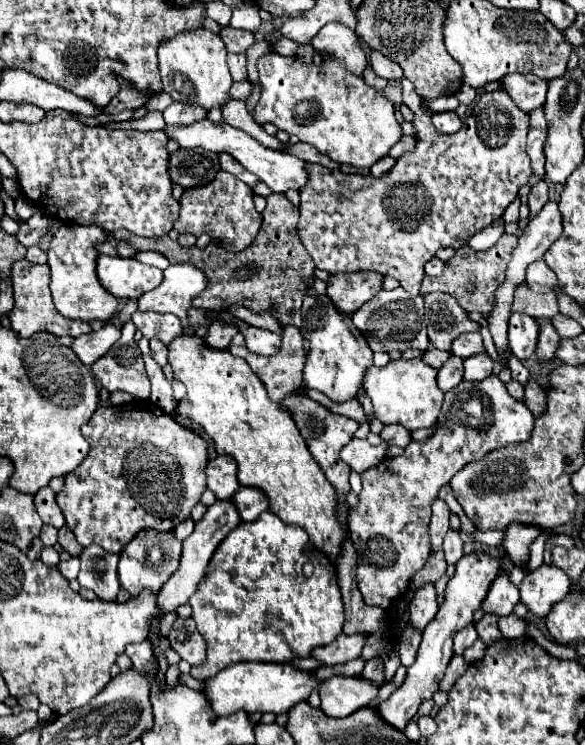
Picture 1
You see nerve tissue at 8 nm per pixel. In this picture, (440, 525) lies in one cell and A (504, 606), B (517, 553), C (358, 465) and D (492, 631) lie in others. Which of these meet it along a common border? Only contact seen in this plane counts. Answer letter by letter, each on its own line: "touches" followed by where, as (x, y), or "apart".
A: apart
B: apart
C: apart
D: apart

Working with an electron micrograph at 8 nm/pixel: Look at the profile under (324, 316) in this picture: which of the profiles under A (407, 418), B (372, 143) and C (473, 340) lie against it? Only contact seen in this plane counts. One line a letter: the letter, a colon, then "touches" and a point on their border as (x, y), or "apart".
A: touches (364, 377)
B: apart
C: apart

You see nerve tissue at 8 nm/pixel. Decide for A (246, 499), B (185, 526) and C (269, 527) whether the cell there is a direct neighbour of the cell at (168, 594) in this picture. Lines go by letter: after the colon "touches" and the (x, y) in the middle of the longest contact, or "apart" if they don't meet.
A: touches (235, 509)
B: touches (190, 533)
C: touches (209, 562)

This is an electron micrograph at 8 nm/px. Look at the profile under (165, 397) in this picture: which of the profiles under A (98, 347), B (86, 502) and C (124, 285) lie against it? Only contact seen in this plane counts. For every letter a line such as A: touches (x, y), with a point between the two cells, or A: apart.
A: apart
B: touches (160, 409)
C: apart

